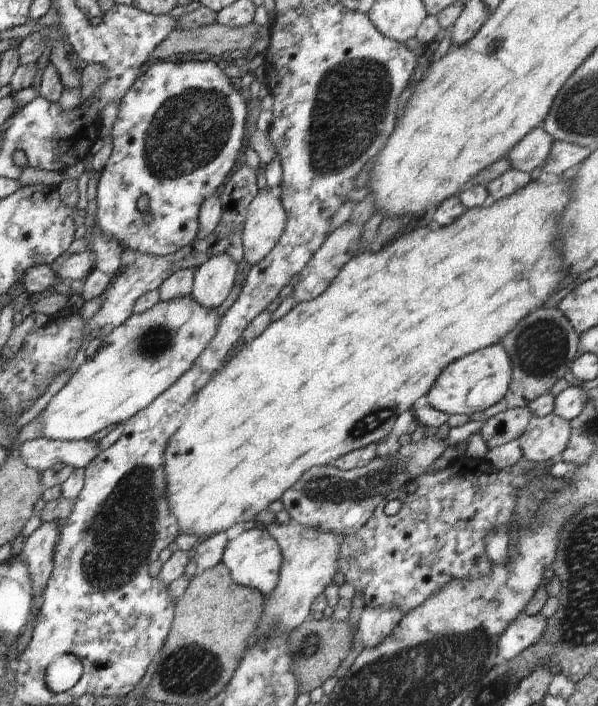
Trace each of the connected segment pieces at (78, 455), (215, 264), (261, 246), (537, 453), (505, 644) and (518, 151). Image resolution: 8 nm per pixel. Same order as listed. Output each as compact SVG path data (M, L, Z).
M40 437L19 444L20 457L30 468L44 472L62 463L73 468L86 468L98 456L98 442L94 440L50 440Z
M214 254L194 271L190 296L208 310L218 308L230 294L238 265L228 254Z
M270 188L259 190L248 206L242 230L243 258L248 264L258 264L276 246L284 232L288 214Z
M550 413L543 417L532 417L524 434L518 438L523 460L546 462L562 454L570 442L570 422Z
M520 614L508 628L502 632L498 640L498 657L500 661L509 661L518 656L523 650L534 646L544 634L546 619L540 614L525 615Z
M536 127L531 130L508 152L504 159L510 162L512 169L518 169L531 175L536 175L541 167L544 166L553 144L553 138L542 130L542 127Z

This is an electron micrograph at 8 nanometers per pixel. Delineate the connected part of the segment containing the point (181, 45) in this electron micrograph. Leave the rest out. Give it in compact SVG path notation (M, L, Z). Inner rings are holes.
M217 22L194 30L174 29L151 54L151 60L162 61L173 54L208 52L222 55L233 50L250 50L260 27L250 23L244 28L230 28Z

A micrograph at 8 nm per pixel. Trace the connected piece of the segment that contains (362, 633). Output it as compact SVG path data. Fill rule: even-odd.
M365 606L357 626L357 638L364 648L374 648L394 630L396 625L400 624L402 617L403 613L400 610Z

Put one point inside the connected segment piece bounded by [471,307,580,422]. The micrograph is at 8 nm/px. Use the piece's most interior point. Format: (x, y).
(541, 347)

